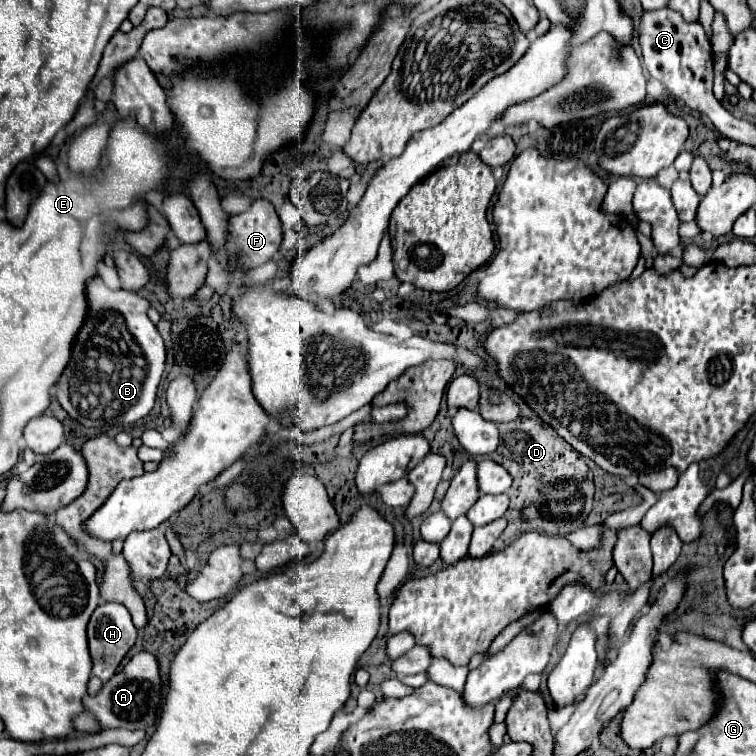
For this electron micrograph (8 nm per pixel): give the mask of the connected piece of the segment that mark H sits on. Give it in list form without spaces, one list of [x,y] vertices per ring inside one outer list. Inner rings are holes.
[[[101,603],[87,625],[87,639],[89,639],[89,653],[93,661],[93,675],[99,677],[101,681],[109,681],[109,677],[117,671],[121,659],[127,655],[127,651],[133,647],[137,639],[137,629],[131,621],[129,611],[125,605],[119,603]]]

